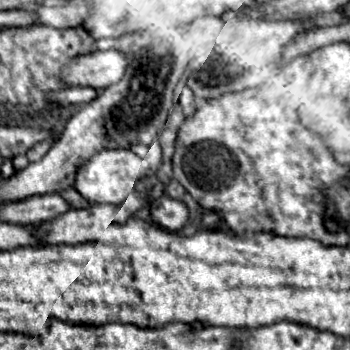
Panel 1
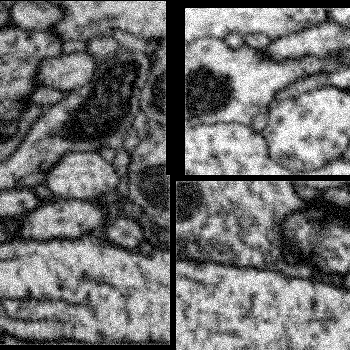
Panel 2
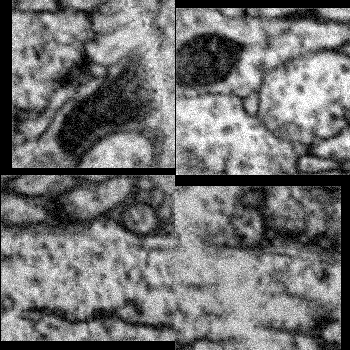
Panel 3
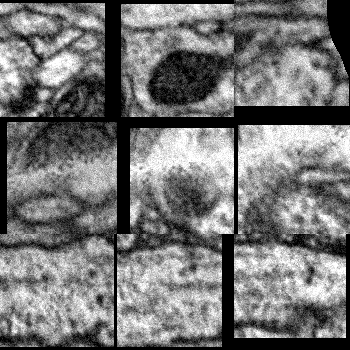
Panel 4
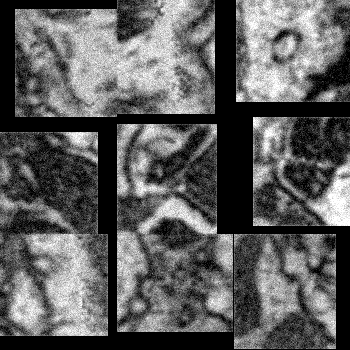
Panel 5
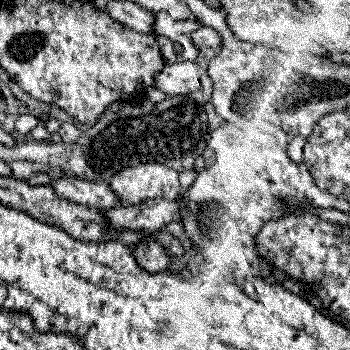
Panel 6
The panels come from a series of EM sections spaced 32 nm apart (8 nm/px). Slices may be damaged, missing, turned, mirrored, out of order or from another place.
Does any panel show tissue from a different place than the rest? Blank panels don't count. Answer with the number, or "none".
5

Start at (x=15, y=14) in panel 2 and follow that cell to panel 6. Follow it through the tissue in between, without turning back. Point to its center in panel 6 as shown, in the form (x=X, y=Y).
(x=165, y=24)

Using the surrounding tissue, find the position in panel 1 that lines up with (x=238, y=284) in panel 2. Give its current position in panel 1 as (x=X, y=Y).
(x=278, y=253)

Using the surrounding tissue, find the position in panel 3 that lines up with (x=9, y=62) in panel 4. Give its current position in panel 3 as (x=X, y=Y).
(x=66, y=36)

